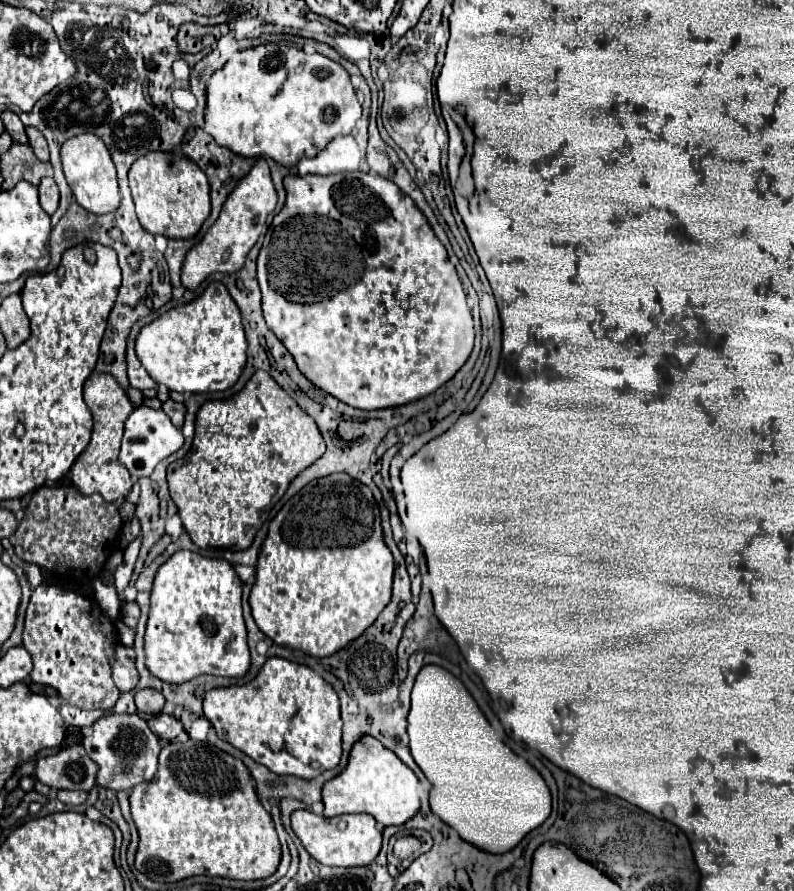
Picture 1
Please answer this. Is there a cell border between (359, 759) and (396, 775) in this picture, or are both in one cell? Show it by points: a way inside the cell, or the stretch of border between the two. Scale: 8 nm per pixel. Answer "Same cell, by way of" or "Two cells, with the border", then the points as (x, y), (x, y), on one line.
Same cell, by way of (378, 762)

